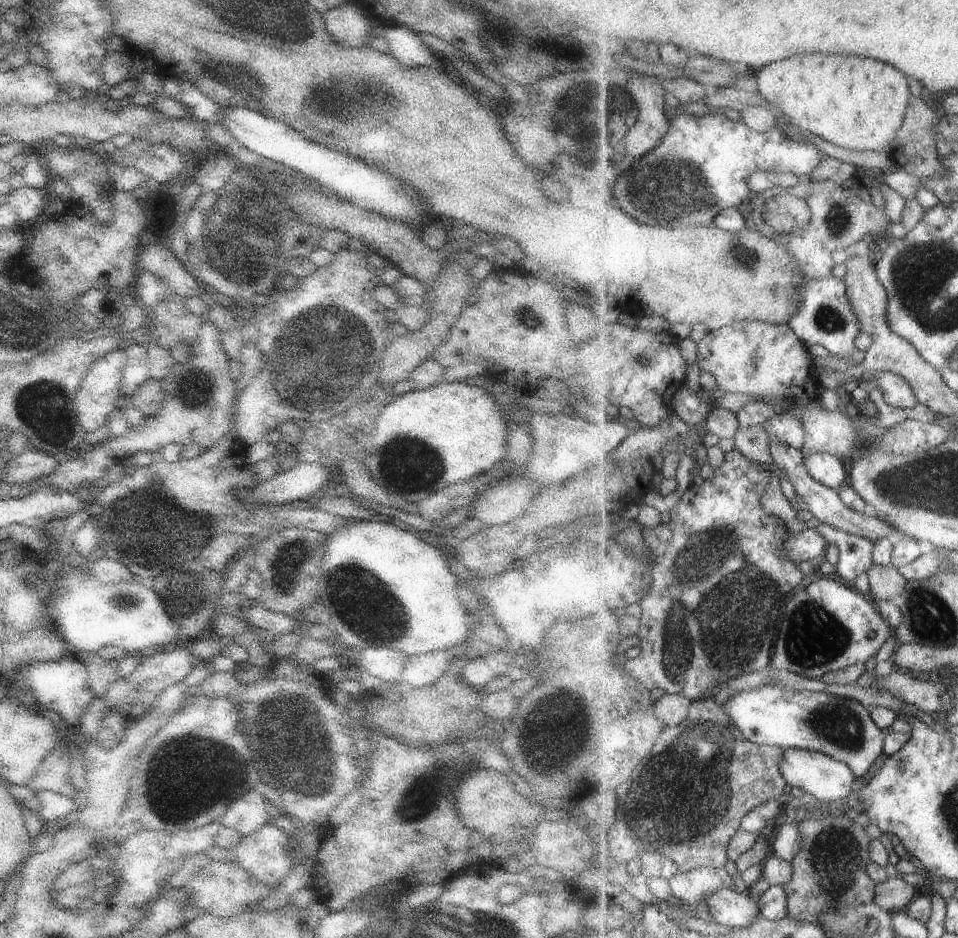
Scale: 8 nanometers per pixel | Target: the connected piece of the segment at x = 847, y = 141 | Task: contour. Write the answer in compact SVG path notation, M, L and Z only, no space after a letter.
M798 54L798 56L792 56L792 58L788 58L788 60L784 60L784 62L776 62L776 64L772 64L772 66L766 66L762 72L760 72L760 76L758 76L758 86L759 90L772 102L772 104L776 104L776 106L780 106L782 110L777 110L781 113L781 115L790 120L794 127L798 126L798 128L803 129L811 138L822 138L822 140L826 140L831 142L836 146L841 146L847 149L852 150L860 150L860 152L866 152L866 150L870 150L870 152L874 152L874 150L878 151L886 151L886 146L896 138L896 134L898 134L898 130L904 126L904 120L906 120L906 112L908 112L908 106L910 106L910 100L912 100L912 88L910 88L910 80L908 80L908 76L902 72L902 70L898 70L896 66L890 66L890 64L886 64L886 62L878 62L878 60L872 60L872 58L860 58L860 56L832 56L832 54Z

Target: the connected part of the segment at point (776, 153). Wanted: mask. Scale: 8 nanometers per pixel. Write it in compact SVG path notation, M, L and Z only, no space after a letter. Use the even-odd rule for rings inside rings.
M680 110L680 113L671 122L670 130L664 140L652 152L642 156L634 170L630 169L622 180L616 184L616 196L626 212L644 222L652 224L666 224L666 226L690 226L690 224L712 224L724 210L740 206L746 198L746 178L758 171L792 172L800 178L809 175L829 156L809 140L798 142L786 128L774 128L770 132L756 132L746 122L730 120L723 112L707 113L705 116L695 116ZM734 176L740 180L744 194L742 198L734 196ZM684 182L686 182L686 216L684 216Z

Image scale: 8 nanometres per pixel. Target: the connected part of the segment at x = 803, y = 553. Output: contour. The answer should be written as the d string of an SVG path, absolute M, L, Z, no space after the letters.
M805 528L798 534L792 534L786 540L786 547L788 554L796 560L796 562L810 562L818 563L823 559L829 547L829 540L818 533L816 528Z

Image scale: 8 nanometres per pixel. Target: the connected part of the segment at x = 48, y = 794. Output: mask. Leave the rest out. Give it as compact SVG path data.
M40 790L33 792L39 799L40 807L38 814L42 814L40 818L47 824L65 822L68 818L74 816L79 809L73 798L50 791Z

